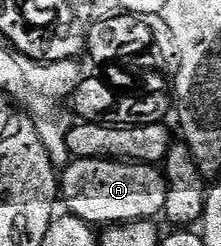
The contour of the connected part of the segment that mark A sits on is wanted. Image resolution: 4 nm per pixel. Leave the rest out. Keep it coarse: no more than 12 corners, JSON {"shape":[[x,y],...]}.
{"shape":[[77,159],[58,191],[93,225],[155,220],[167,178],[151,163]]}

